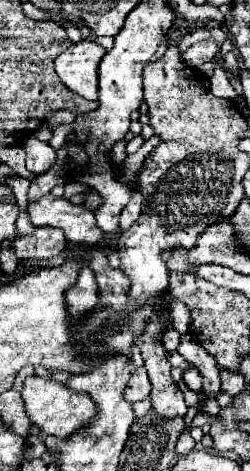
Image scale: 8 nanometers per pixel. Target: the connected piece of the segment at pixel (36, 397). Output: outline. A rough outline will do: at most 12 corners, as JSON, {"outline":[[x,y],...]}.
{"outline":[[24,380],[30,424],[62,440],[96,416],[88,396]]}

